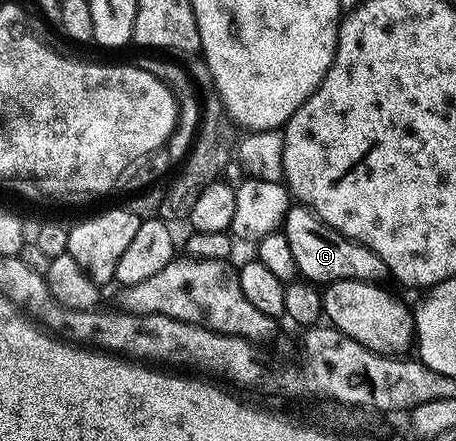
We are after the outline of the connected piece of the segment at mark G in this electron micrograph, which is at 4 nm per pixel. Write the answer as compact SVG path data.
M290 205L284 215L283 233L291 248L291 256L297 265L297 274L313 284L328 284L339 280L373 282L382 275L386 275L384 260L375 256L371 248L360 246L352 238L340 234L338 230L332 230L307 206Z

